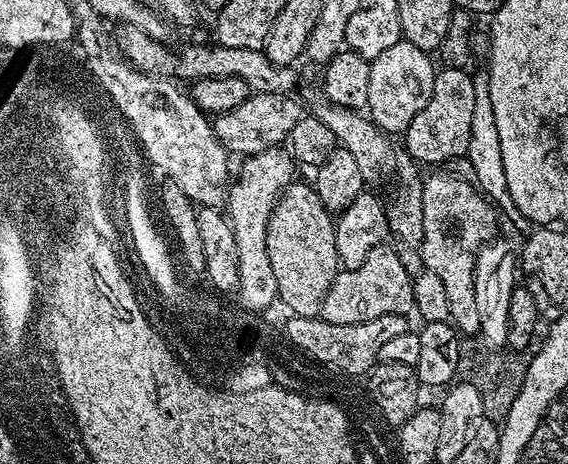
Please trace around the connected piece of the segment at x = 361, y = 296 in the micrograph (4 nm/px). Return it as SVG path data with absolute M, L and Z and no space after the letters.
M384 243L369 251L365 263L356 269L343 269L333 279L318 316L329 323L348 325L365 323L369 319L381 319L381 315L407 317L415 313L413 299L413 277L405 271L405 263L397 259L394 248Z

